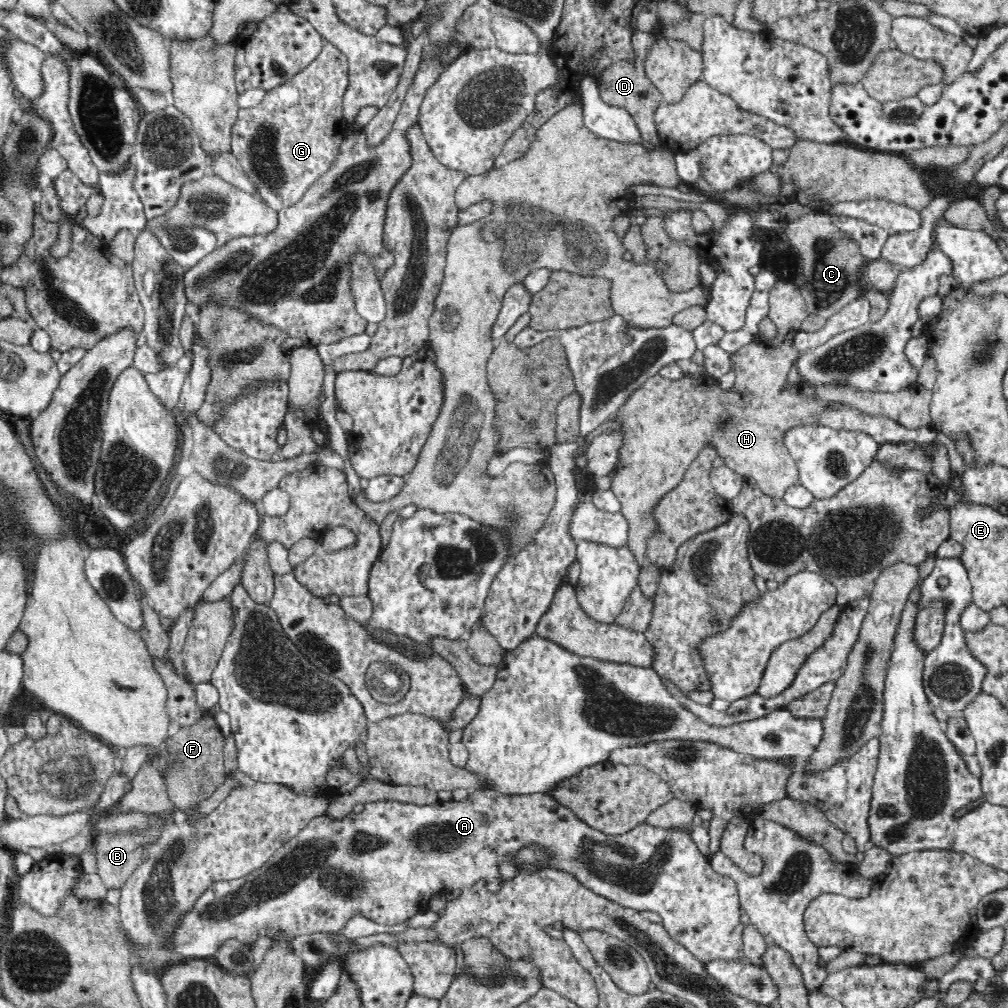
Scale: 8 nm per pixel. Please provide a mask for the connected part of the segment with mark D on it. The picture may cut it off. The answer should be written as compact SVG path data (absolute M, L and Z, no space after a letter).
M637 29L632 34L632 48L636 52L635 64L633 65L632 62L615 62L610 69L607 69L601 75L601 78L596 83L599 86L600 98L602 98L603 102L606 102L608 106L626 109L632 116L638 130L640 130L642 140L646 140L650 144L659 145L661 141L657 134L654 116L660 104L664 102L664 96L648 79L646 67L644 66L647 55L654 43L655 35L653 32L642 32Z

